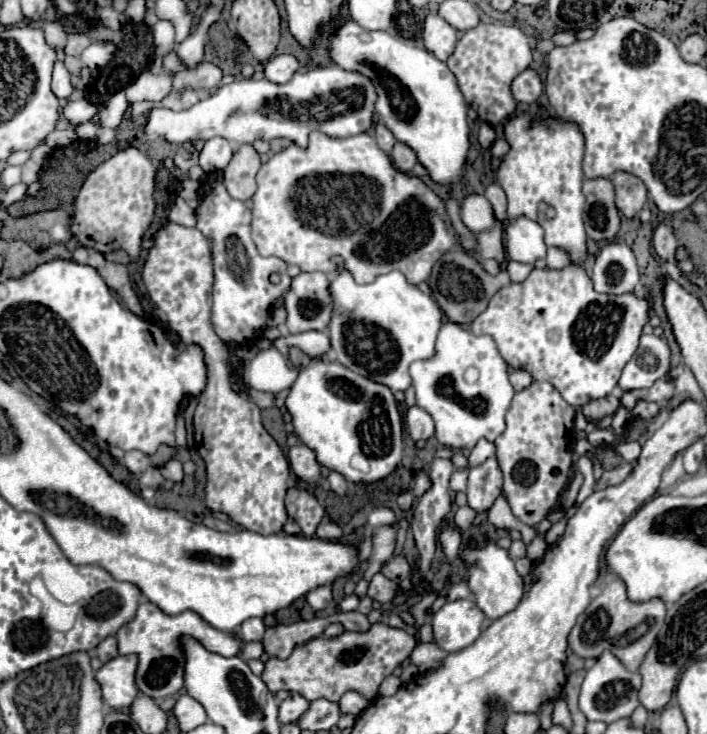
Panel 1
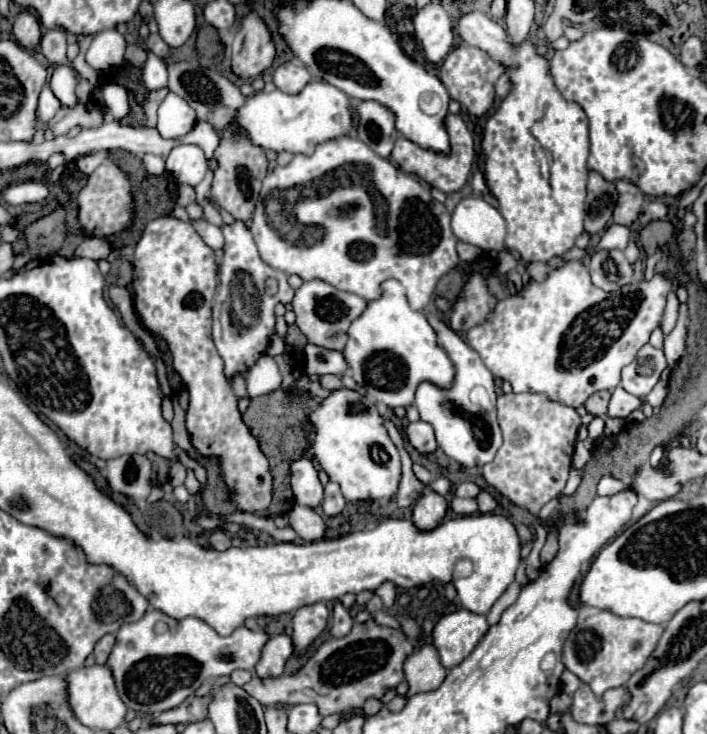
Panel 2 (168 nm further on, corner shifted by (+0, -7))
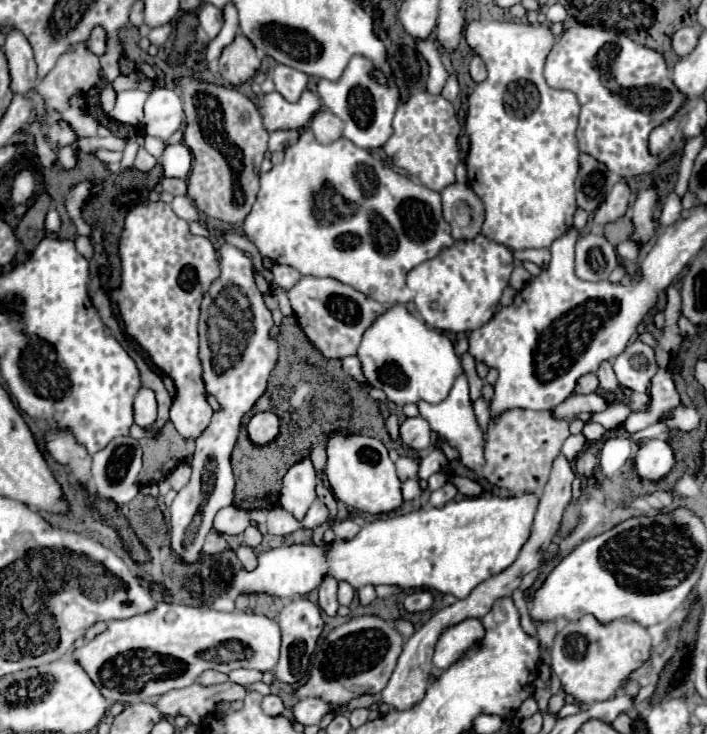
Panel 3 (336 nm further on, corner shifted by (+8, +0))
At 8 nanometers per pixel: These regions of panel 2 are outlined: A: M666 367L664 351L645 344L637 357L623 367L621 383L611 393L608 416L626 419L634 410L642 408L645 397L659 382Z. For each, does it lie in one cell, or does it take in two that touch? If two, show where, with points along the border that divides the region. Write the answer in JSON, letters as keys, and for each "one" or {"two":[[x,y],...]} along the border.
{"A":{"two":[[620,384],[626,391],[644,397]]}}

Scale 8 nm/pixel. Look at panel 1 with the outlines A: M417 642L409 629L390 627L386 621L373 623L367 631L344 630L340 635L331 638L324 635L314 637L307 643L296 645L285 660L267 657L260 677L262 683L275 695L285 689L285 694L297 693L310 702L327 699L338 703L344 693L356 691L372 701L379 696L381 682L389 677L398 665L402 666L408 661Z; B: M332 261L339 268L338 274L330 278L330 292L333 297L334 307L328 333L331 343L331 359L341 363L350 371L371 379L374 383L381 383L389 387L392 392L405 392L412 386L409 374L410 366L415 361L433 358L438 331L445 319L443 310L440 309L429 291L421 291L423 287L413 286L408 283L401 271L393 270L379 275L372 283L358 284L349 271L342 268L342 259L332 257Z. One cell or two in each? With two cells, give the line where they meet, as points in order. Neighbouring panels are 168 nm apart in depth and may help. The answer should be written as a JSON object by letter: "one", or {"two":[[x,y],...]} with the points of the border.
{"A":"one","B":"one"}

